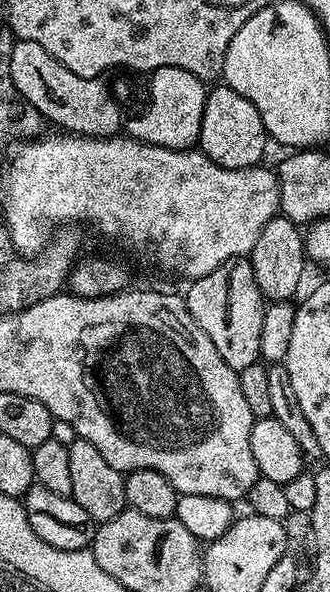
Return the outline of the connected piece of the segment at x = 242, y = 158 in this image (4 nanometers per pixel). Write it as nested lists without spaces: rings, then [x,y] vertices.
[[[218,83],[207,92],[206,102],[204,103],[204,119],[202,120],[198,140],[201,152],[211,157],[220,167],[243,169],[244,167],[257,165],[263,160],[262,156],[266,153],[268,134],[264,127],[264,119],[260,119],[260,111],[256,111],[256,107],[252,107],[252,103],[248,103],[248,99],[244,99],[244,95],[232,91],[229,85],[225,83]]]

